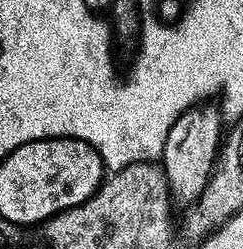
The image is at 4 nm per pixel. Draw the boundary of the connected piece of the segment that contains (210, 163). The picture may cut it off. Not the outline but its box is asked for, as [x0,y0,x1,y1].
[161,103,223,205]

